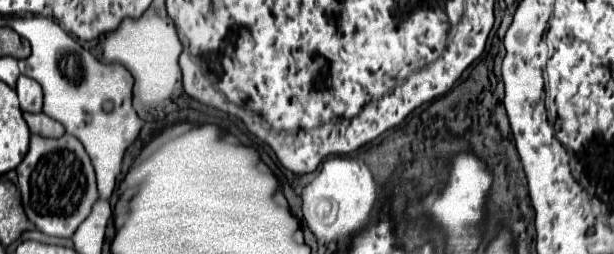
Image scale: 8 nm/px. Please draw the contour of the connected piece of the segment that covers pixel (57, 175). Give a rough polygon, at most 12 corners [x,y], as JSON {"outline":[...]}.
{"outline":[[31,136],[17,166],[27,218],[69,238],[97,200],[83,144]]}

